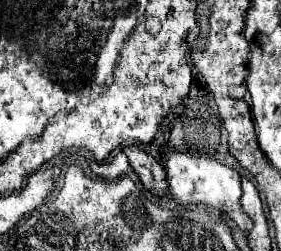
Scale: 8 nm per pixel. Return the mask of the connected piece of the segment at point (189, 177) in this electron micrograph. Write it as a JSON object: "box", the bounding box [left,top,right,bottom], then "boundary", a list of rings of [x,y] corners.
{"box":[166,153,252,233],"boundary":[[[170,153],[168,161],[166,161],[166,175],[168,175],[168,187],[174,199],[178,199],[182,205],[188,203],[204,203],[204,205],[212,205],[218,207],[220,211],[228,213],[230,219],[234,219],[240,227],[240,231],[248,233],[252,229],[252,221],[248,219],[248,215],[244,215],[242,207],[240,207],[240,175],[232,169],[226,167],[224,163],[212,159],[212,157],[194,157],[192,153]]]}

